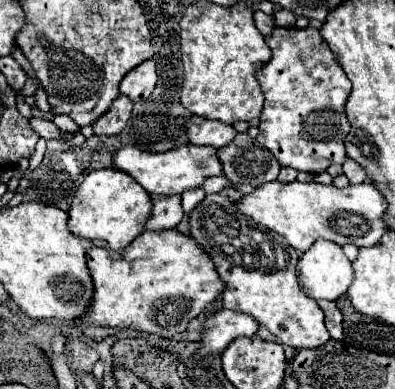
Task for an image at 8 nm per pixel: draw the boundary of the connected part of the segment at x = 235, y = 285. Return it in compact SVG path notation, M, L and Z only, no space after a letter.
M223 193L205 195L205 199L189 213L189 227L191 237L213 259L215 269L225 283L225 309L251 315L283 345L295 349L317 349L331 339L323 323L323 311L297 283L295 267L299 255L287 245L285 237L239 213L235 203Z

